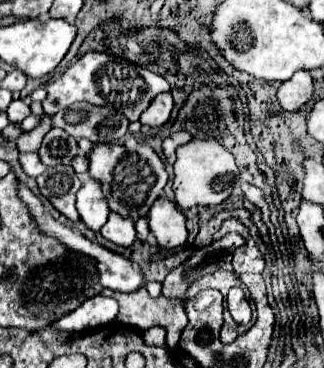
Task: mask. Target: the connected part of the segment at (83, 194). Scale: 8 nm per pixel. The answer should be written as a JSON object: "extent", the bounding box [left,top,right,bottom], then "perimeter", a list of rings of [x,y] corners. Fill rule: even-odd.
{"extent":[76,179,110,233],"perimeter":[[[88,179],[84,183],[84,187],[78,191],[76,209],[80,213],[80,219],[84,221],[84,225],[90,231],[98,233],[102,229],[102,225],[106,223],[110,211],[108,211],[104,195],[100,191],[100,183],[96,183],[94,179]]]}

